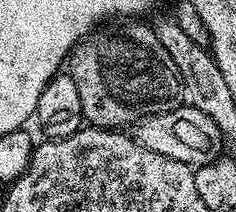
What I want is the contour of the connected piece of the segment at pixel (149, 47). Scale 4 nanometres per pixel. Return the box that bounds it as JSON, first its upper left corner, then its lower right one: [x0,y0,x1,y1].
[69,20,181,128]

